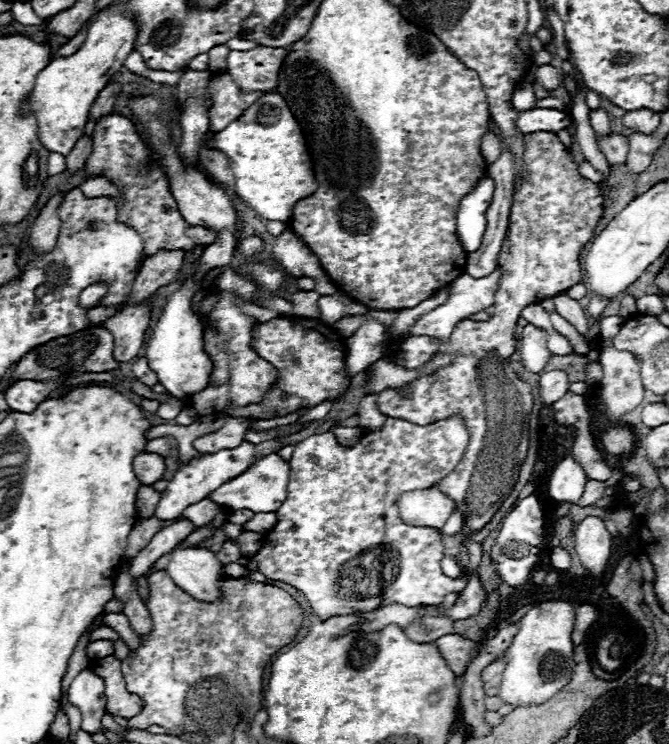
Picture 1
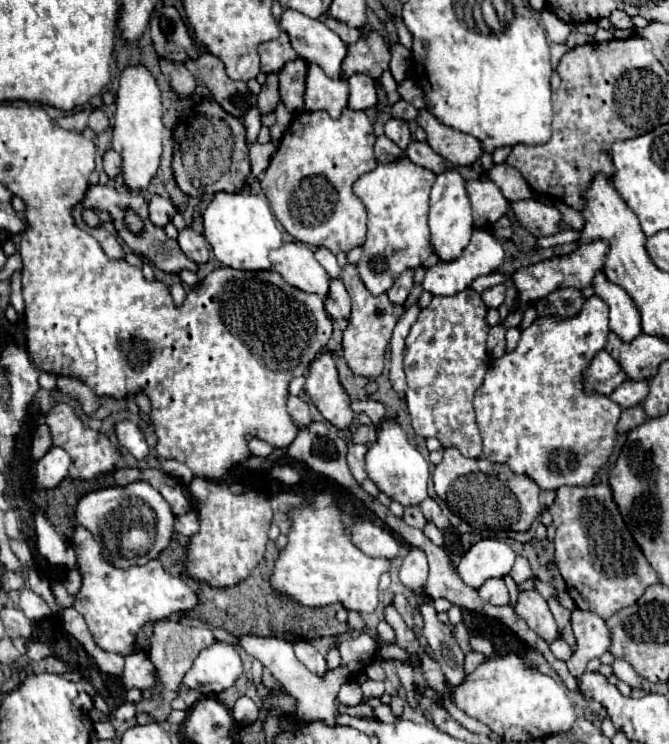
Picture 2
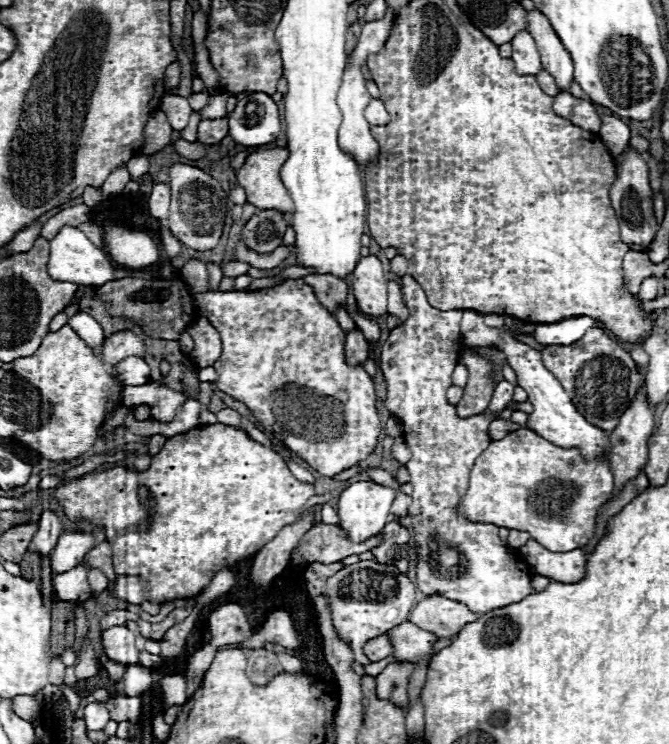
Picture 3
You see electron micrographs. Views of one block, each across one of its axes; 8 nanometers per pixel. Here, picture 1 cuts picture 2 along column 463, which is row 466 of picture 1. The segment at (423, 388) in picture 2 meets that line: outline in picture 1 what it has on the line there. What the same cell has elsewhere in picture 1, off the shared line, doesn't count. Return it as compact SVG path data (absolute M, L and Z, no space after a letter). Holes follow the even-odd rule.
M458 415L428 426L418 426L410 424L408 420L394 420L388 416L380 430L364 434L360 442L350 448L340 446L332 432L314 434L298 442L290 458L288 496L276 510L278 522L266 534L264 546L254 556L260 564L258 570L266 578L282 580L298 588L308 598L314 614L320 620L328 620L332 614L348 616L356 612L368 612L378 608L380 602L398 602L404 606L438 606L442 604L446 594L462 592L468 578L462 576L452 580L444 576L440 568L440 532L432 532L432 528L416 528L404 524L398 516L396 500L402 492L430 488L448 472L452 472L462 458L466 444L468 430L462 417Z

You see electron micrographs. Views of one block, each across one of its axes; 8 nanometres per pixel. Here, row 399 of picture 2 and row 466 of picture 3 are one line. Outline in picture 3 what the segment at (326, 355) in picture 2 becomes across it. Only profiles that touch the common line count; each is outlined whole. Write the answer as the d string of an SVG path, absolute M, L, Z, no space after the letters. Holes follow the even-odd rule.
M284 280L278 286L272 288L262 288L258 292L204 292L204 294L194 294L194 304L200 312L200 316L206 316L210 320L210 324L218 330L220 338L222 338L222 356L218 358L218 362L214 364L216 372L218 372L218 380L216 386L218 390L230 394L232 398L244 402L250 412L256 416L256 420L260 422L260 426L264 428L266 434L276 434L282 438L282 444L294 452L298 458L302 458L308 466L312 466L316 472L320 472L322 476L336 476L340 472L344 472L346 468L358 464L360 460L364 460L376 446L376 440L380 436L380 420L378 420L378 412L376 412L376 394L374 394L374 382L368 374L364 374L362 366L348 366L344 360L344 340L346 334L342 332L342 328L338 326L336 318L332 314L328 314L320 302L316 300L312 288L302 280Z

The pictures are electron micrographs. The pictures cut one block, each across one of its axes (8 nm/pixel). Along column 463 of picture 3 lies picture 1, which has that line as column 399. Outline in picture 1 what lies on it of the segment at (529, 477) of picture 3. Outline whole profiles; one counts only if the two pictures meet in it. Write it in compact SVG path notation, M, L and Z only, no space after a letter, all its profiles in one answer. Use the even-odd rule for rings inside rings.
M436 486L426 490L406 492L398 498L400 518L410 526L442 528L454 510L454 500L442 494Z

